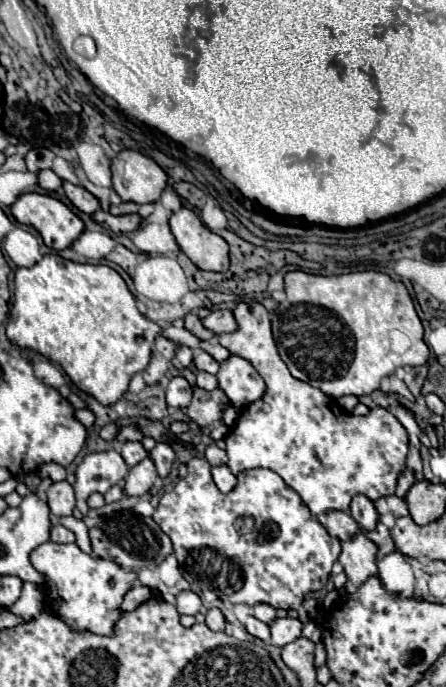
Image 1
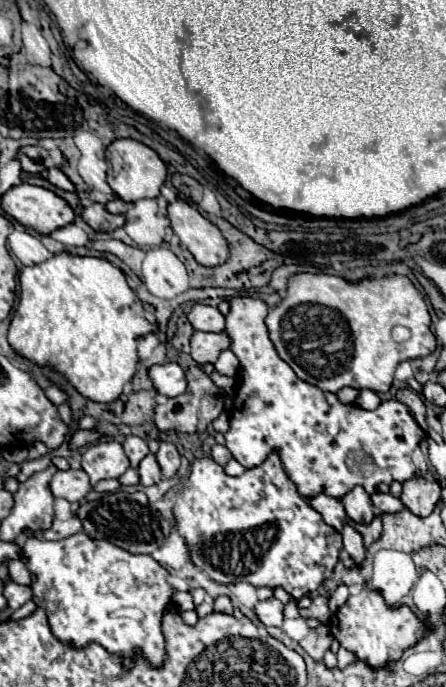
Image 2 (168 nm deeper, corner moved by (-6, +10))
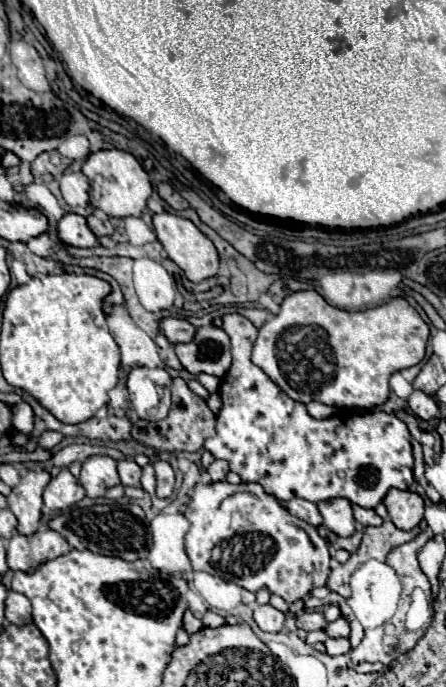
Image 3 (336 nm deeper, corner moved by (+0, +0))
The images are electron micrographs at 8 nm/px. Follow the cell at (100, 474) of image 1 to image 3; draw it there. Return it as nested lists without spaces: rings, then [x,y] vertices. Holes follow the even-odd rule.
[[[89,456],[81,466],[79,482],[89,498],[103,496],[107,488],[113,488],[121,482],[117,474],[117,462],[109,456]]]

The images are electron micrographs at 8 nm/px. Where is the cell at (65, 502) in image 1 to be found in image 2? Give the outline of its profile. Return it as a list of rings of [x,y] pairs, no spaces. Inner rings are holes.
[[[57,470],[51,480],[51,492],[55,498],[65,498],[69,502],[79,502],[91,492],[89,476],[83,470]]]

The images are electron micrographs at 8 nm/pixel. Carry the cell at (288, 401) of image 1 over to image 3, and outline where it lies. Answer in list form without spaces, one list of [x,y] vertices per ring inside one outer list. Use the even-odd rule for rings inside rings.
[[[225,314],[223,330],[231,338],[233,364],[225,378],[221,378],[219,396],[223,402],[217,414],[217,434],[205,440],[205,450],[215,458],[227,460],[231,472],[239,474],[243,482],[257,482],[277,500],[287,502],[289,498],[305,498],[311,502],[325,502],[331,498],[347,498],[363,508],[375,508],[391,488],[407,490],[413,478],[413,454],[411,454],[411,434],[397,416],[369,410],[355,412],[345,410],[331,418],[317,420],[307,412],[307,406],[289,398],[259,366],[251,362],[251,348],[257,338],[257,328],[241,314]]]

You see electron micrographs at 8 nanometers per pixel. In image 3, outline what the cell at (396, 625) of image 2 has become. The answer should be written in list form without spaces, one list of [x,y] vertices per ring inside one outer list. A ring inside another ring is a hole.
[[[339,616],[337,620],[333,620],[333,622],[329,622],[327,626],[325,626],[325,632],[327,632],[327,636],[329,638],[349,638],[349,624],[347,624],[347,620],[343,618],[343,616]]]

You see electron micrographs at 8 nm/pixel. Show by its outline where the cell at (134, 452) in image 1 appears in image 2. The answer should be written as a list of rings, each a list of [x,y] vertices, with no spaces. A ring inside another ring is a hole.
[[[127,436],[123,442],[123,450],[125,450],[127,458],[131,460],[131,468],[137,468],[139,462],[149,454],[145,440],[141,440],[139,436]]]

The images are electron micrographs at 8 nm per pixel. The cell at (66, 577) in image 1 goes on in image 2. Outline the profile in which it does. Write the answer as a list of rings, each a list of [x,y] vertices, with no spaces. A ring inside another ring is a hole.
[[[83,532],[59,542],[47,542],[35,536],[27,538],[23,546],[23,556],[27,558],[27,568],[35,576],[35,582],[31,584],[33,602],[47,612],[51,632],[57,640],[75,648],[83,648],[89,642],[97,642],[109,654],[121,654],[123,670],[131,670],[135,666],[137,656],[145,658],[153,668],[165,664],[167,652],[165,638],[161,632],[161,620],[163,614],[173,606],[175,588],[169,584],[169,572],[157,560],[143,554],[135,556],[119,546],[113,546],[107,540],[91,540]]]

